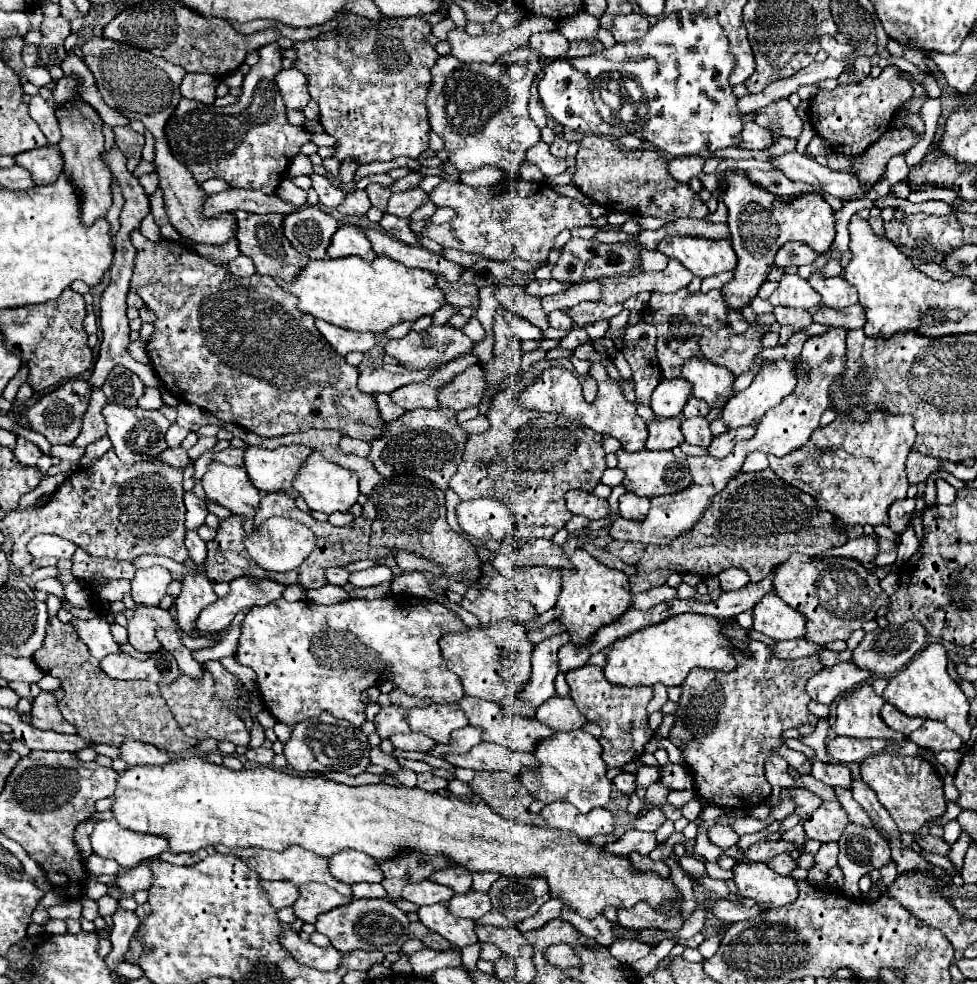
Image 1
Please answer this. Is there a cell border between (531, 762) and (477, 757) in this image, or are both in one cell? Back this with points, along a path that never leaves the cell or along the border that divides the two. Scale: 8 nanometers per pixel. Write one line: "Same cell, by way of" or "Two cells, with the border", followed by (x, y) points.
Same cell, by way of (521, 756), (513, 763), (506, 763)

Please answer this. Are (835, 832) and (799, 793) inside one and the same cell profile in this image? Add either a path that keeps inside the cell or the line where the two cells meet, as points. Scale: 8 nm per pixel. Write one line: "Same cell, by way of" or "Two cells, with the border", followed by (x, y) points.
Two cells, with the border (802, 820), (809, 817), (811, 813), (814, 813), (814, 810), (820, 808), (823, 802)

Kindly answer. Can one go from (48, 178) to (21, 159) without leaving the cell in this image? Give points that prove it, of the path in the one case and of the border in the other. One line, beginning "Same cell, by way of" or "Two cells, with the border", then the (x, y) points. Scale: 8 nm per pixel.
Same cell, by way of (37, 162)

